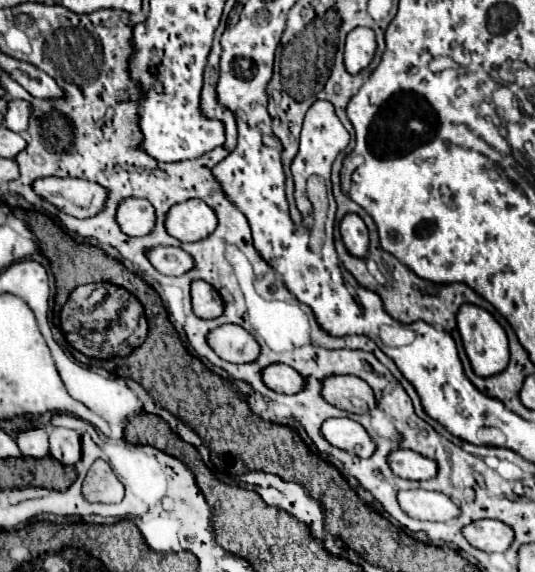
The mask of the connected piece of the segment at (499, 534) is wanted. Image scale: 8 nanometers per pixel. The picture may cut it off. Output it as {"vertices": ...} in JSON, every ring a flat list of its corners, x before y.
{"vertices":[[494,519,472,521,470,525,462,527,462,535,472,547,482,549,486,553,494,553,494,551,502,553,510,547,514,539,514,531,502,521,494,521]]}

